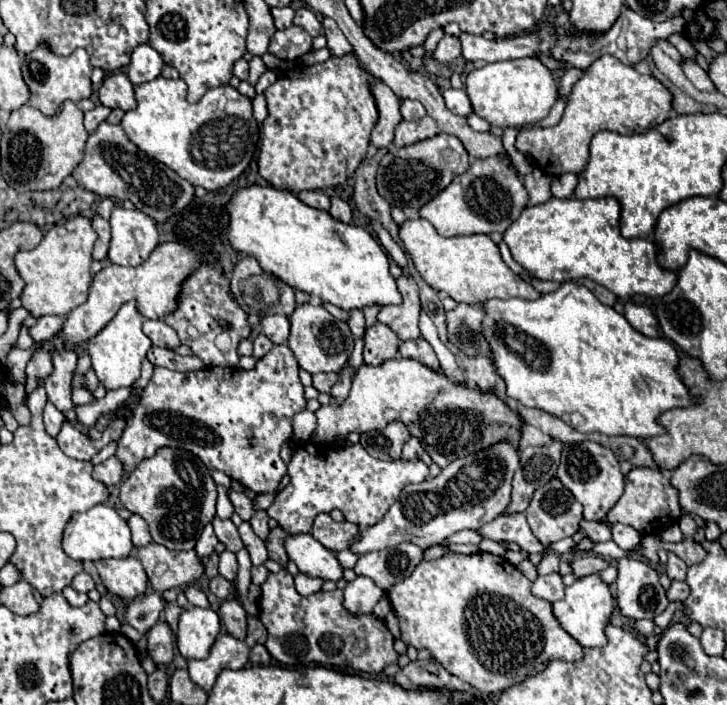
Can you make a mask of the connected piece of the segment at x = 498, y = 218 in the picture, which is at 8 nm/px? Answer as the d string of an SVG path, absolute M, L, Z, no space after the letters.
M507 152L489 158L475 158L467 172L455 176L455 180L439 196L435 196L435 200L421 208L421 216L429 220L441 236L505 232L509 224L519 218L519 212L529 200L523 180L517 176L511 164L513 162Z

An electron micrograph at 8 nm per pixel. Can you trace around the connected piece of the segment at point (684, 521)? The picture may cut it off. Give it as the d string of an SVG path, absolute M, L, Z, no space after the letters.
M681 516L681 520L679 520L679 526L681 526L681 532L683 532L683 536L685 538L693 538L695 536L695 532L697 532L697 524L695 524L695 520L691 518L691 516Z

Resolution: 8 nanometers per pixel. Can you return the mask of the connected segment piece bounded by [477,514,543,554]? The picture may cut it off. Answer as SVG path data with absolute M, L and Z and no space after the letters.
M503 514L477 528L477 532L493 542L515 542L529 554L543 552L543 544L539 544L539 540L531 534L525 514Z

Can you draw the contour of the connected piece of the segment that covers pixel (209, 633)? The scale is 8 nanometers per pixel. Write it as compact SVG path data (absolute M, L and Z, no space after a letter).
M191 606L181 612L177 628L177 648L187 660L207 658L211 644L221 630L221 620L211 608Z

